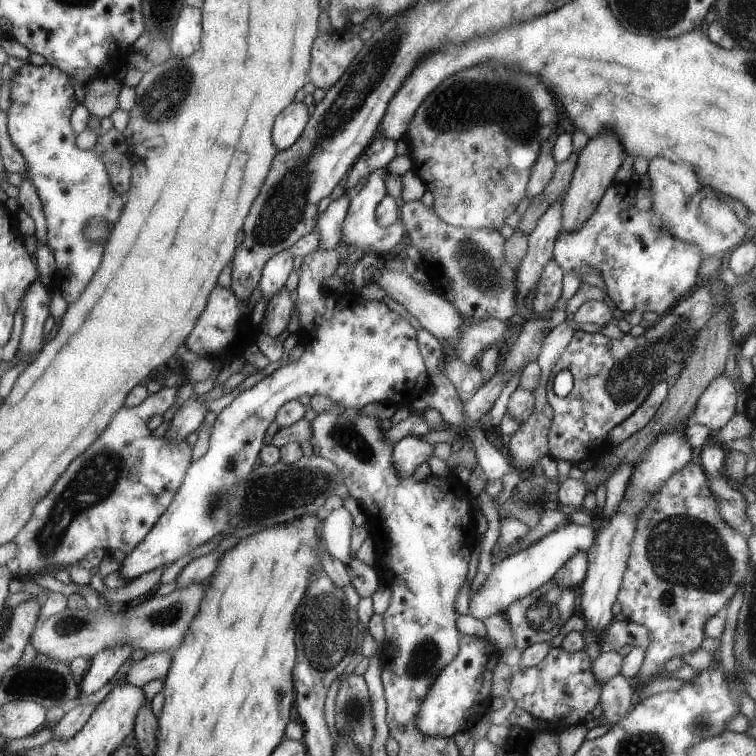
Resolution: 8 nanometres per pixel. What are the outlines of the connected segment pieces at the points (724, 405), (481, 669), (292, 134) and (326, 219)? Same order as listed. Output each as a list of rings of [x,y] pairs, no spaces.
[[[721,373],[701,391],[691,414],[693,424],[701,424],[711,431],[719,430],[733,417],[735,406],[733,381]]]
[[[463,635],[458,642],[458,653],[453,661],[446,664],[435,677],[429,692],[418,708],[417,727],[427,736],[449,736],[473,725],[489,712],[489,688],[491,670],[499,662],[498,648],[486,637]]]
[[[293,102],[291,106],[287,106],[287,110],[283,110],[283,114],[279,114],[279,118],[275,118],[275,146],[279,146],[279,150],[289,148],[299,138],[310,110],[301,102]]]
[[[343,193],[335,200],[330,200],[324,212],[317,217],[315,229],[318,230],[320,251],[330,251],[338,246],[342,236],[342,222],[346,218],[350,198]]]

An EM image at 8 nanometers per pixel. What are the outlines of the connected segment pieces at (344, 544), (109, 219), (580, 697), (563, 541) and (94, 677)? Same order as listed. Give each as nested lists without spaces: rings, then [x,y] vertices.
[[[344,507],[324,512],[321,523],[324,550],[331,558],[337,558],[344,565],[347,565],[353,556],[350,551],[350,534],[353,527],[351,515]]]
[[[49,62],[41,66],[27,64],[16,70],[10,89],[10,104],[6,110],[6,131],[13,146],[21,153],[25,161],[26,175],[37,193],[46,222],[46,245],[54,256],[56,274],[61,278],[58,297],[71,304],[85,288],[89,278],[99,266],[103,244],[89,242],[82,233],[86,220],[98,218],[112,226],[122,214],[125,197],[117,194],[107,176],[103,161],[92,151],[80,149],[76,144],[70,125],[70,116],[77,105],[75,90],[68,76]]]
[[[563,647],[550,648],[535,665],[522,669],[513,668],[506,696],[515,702],[515,707],[528,712],[533,718],[551,724],[568,721],[569,726],[583,722],[585,716],[595,708],[600,697],[600,685],[590,671],[591,660],[585,651],[567,652]]]
[[[567,523],[548,532],[544,537],[534,540],[528,547],[509,555],[504,560],[492,565],[490,575],[483,585],[473,588],[473,598],[468,601],[468,615],[483,620],[499,613],[514,600],[523,598],[536,588],[551,580],[555,573],[569,561],[572,554],[587,551],[594,544],[595,525],[577,525]]]
[[[115,645],[95,653],[89,658],[87,671],[78,682],[79,693],[92,694],[107,683],[115,674],[115,670],[125,662],[132,652],[131,645]]]

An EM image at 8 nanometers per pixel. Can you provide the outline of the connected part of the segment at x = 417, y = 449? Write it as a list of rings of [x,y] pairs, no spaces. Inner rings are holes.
[[[407,435],[402,439],[399,439],[392,446],[391,460],[394,463],[395,470],[398,471],[399,475],[407,476],[412,475],[413,470],[421,464],[421,462],[427,461],[427,459],[432,455],[433,445],[424,442],[421,437],[415,435]]]

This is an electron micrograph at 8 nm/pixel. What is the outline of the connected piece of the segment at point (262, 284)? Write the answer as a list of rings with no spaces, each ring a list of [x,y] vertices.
[[[285,249],[281,253],[274,254],[263,265],[261,278],[258,280],[258,288],[261,292],[260,299],[262,297],[270,299],[274,292],[277,292],[284,286],[285,279],[291,272],[292,259],[288,249]]]

